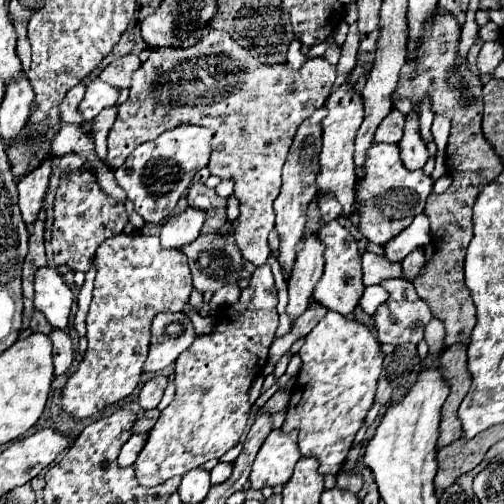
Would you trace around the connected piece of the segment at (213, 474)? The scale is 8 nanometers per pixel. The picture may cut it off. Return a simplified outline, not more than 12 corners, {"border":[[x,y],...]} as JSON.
{"border":[[218,463],[210,471],[212,485],[226,481],[232,473],[230,463]]}

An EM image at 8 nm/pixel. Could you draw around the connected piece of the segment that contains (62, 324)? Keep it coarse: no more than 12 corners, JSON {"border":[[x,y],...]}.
{"border":[[54,267],[34,277],[34,307],[68,329],[72,291]]}

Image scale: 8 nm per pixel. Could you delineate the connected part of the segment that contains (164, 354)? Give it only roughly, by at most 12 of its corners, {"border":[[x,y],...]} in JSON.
{"border":[[186,313],[152,321],[144,371],[160,373],[196,339]]}

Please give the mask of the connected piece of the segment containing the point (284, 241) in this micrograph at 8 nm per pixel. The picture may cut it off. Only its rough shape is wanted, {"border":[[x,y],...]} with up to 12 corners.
{"border":[[318,107],[294,135],[274,201],[280,265],[290,271],[316,195]]}

